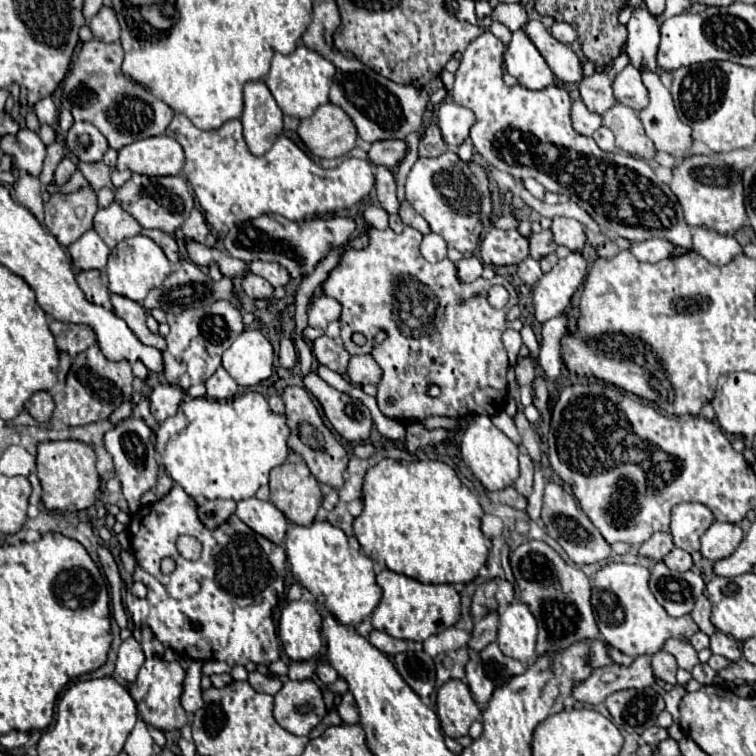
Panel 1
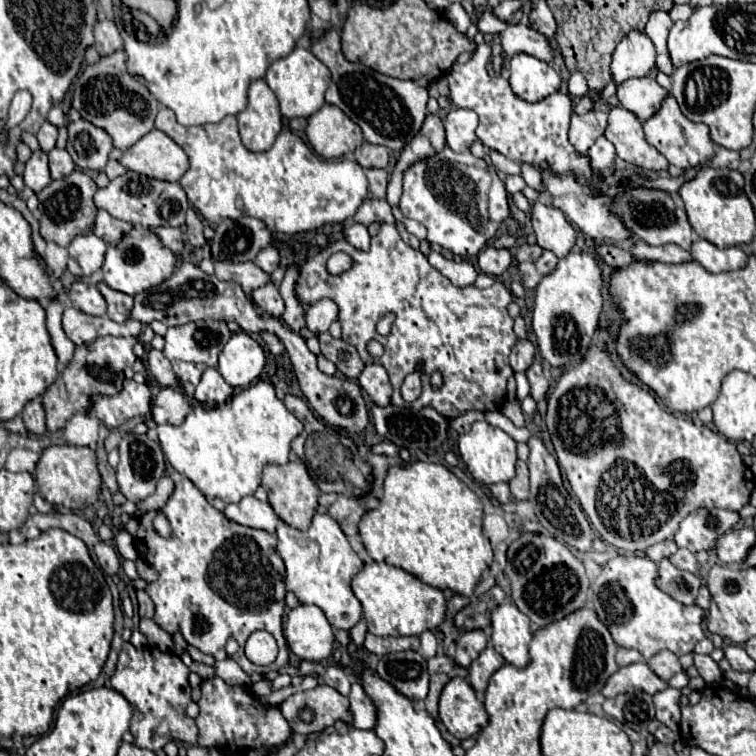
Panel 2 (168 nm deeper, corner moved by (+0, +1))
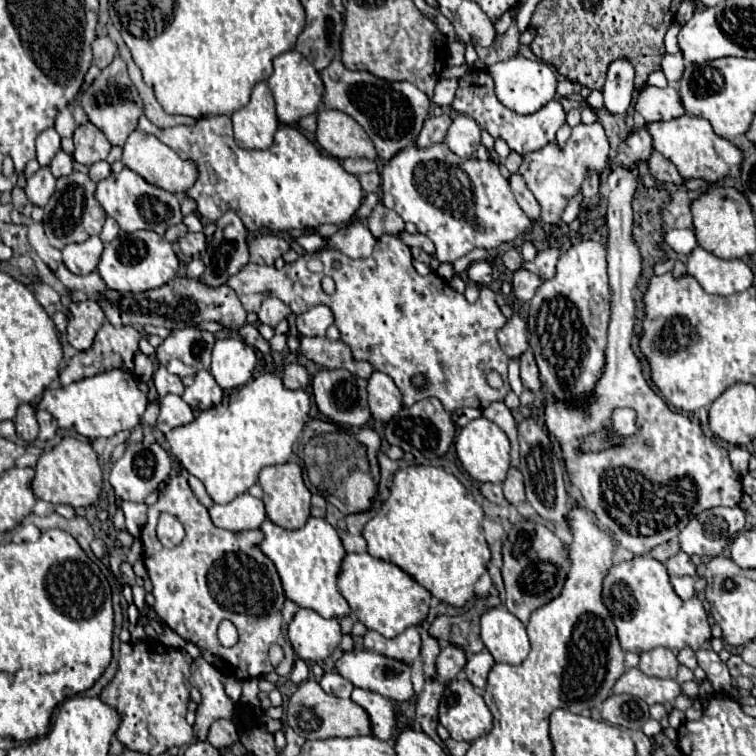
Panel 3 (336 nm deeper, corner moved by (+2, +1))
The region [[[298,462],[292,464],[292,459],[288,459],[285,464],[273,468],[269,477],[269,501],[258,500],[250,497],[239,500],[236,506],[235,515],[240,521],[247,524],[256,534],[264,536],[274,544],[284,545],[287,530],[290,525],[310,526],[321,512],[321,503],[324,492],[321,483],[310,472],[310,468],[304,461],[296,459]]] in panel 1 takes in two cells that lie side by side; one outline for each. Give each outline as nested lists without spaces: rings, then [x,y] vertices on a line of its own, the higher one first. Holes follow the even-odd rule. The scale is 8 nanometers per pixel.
[[[288,459],[285,464],[273,468],[269,477],[269,502],[272,502],[278,510],[286,515],[290,525],[310,526],[321,512],[321,503],[324,492],[321,483],[310,472],[310,468],[304,461],[296,459],[298,462],[292,464],[292,459]]]
[[[250,497],[239,500],[235,515],[256,534],[264,536],[274,544],[284,545],[289,520],[272,502]]]

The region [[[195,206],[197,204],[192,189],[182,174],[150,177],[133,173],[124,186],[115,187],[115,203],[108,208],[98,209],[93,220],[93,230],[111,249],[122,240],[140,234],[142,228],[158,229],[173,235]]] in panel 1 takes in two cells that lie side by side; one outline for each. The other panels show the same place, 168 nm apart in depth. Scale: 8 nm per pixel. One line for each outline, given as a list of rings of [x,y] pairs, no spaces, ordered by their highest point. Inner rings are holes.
[[[133,173],[124,186],[115,187],[115,203],[131,214],[142,228],[158,229],[170,235],[181,228],[197,206],[192,189],[182,174],[150,177]]]
[[[112,203],[108,208],[98,209],[93,220],[93,230],[113,249],[122,240],[140,234],[142,226],[122,206]]]

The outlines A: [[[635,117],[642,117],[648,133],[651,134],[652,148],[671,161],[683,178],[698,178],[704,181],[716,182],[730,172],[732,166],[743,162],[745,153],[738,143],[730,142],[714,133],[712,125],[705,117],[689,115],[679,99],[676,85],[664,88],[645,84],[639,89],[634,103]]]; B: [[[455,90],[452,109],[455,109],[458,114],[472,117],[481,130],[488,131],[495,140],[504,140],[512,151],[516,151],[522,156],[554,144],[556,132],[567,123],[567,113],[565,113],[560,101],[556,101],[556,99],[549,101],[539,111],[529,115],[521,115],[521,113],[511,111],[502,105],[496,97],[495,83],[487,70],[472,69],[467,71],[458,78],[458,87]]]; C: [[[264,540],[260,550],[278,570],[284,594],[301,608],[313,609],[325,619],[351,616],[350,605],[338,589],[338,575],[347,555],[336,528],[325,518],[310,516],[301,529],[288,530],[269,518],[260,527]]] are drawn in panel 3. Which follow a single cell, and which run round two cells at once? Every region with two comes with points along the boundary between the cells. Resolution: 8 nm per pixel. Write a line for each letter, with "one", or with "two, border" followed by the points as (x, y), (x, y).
A: two, border (685, 113), (664, 121), (649, 122), (646, 125)
B: one
C: one

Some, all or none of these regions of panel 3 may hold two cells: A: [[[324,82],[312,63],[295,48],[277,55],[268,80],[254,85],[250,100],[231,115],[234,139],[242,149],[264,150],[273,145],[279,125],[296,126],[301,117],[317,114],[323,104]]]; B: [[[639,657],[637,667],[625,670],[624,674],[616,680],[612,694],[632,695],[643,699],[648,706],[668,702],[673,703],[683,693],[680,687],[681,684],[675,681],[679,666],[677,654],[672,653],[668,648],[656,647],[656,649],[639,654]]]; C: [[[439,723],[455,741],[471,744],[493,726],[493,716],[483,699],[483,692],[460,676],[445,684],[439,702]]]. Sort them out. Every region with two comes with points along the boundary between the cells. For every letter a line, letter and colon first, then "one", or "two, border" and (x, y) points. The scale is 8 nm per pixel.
A: two, border (267, 80), (267, 87), (274, 101), (277, 121), (280, 124)
B: two, border (637, 665), (642, 672), (650, 676), (672, 678), (674, 680)
C: one

